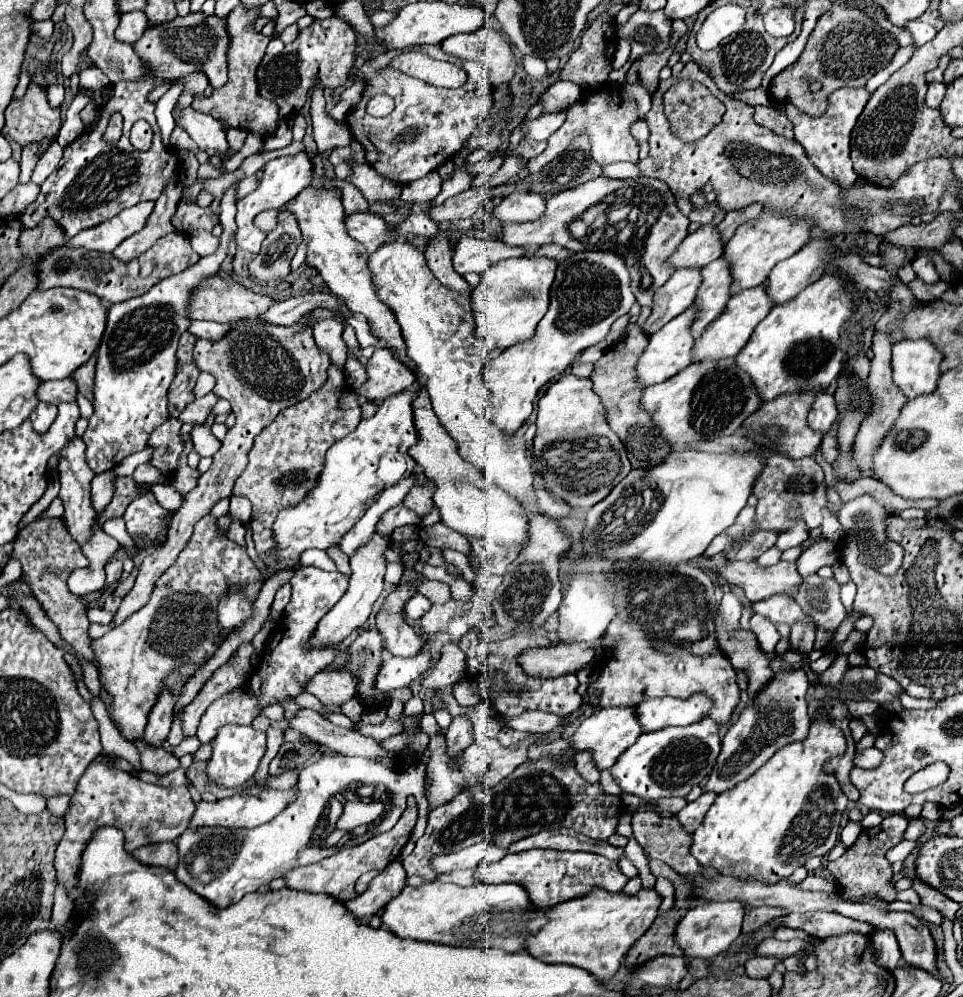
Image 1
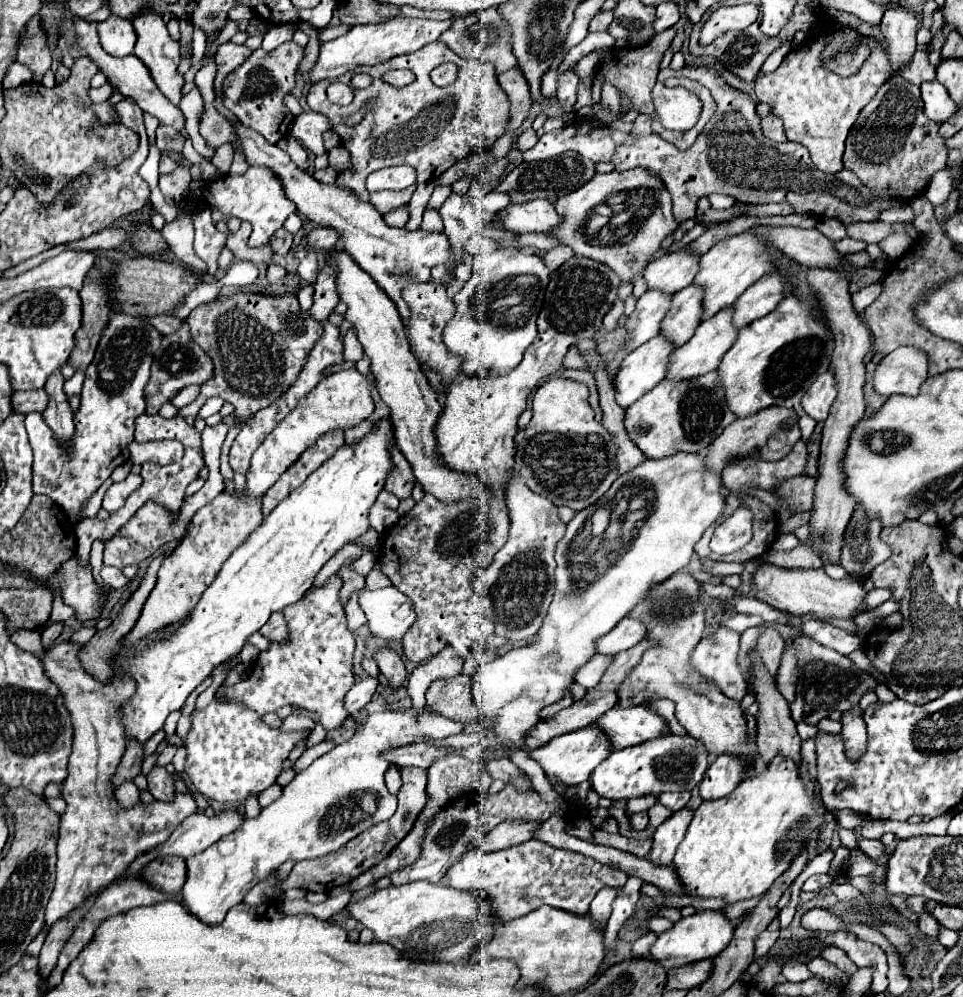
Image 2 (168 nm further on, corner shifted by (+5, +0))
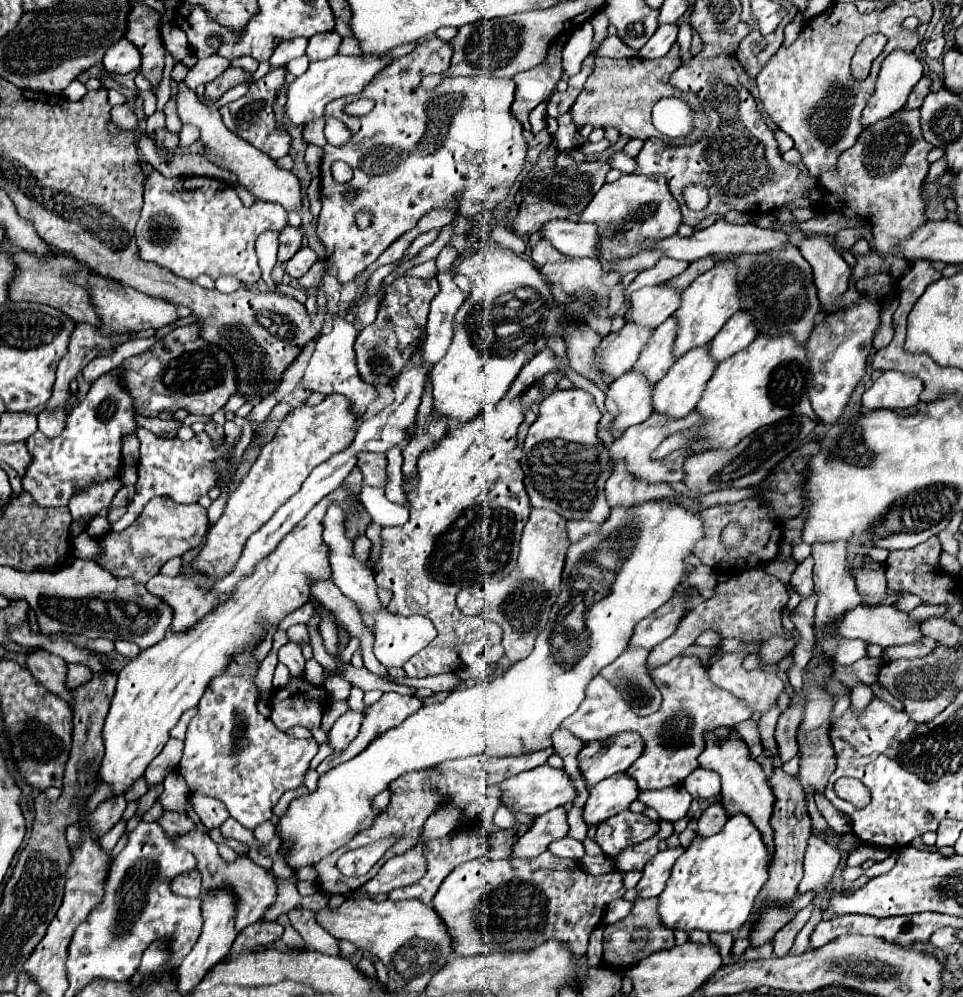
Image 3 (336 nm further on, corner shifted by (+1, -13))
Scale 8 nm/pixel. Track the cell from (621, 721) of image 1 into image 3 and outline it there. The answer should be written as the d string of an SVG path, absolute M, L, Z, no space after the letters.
M549 764L521 772L517 776L511 776L511 778L503 780L499 786L501 786L501 806L509 808L511 812L525 814L525 816L541 816L541 814L545 814L553 808L565 806L567 802L573 802L577 798L571 776L565 770L551 768Z

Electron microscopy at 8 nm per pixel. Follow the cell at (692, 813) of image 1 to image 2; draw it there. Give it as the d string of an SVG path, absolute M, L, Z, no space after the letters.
M683 807L657 827L657 831L653 835L655 843L649 853L649 861L653 861L655 865L669 865L673 861L675 849L683 841L685 831L691 823L691 817L693 817L693 811Z

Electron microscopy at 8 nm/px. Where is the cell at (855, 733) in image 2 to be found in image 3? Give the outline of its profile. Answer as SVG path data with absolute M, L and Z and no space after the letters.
M859 682L859 684L855 684L851 688L851 706L855 706L857 710L861 710L863 706L867 706L871 698L873 698L873 692L871 692L869 684Z

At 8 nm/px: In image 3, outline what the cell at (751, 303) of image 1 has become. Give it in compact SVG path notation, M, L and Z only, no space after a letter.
M701 346L701 348L693 348L689 350L683 358L679 358L671 370L667 372L667 376L663 376L655 388L653 388L653 396L651 396L651 404L653 404L653 412L665 414L669 418L683 418L689 412L695 410L695 404L699 402L707 380L713 376L717 364L713 362L713 358L709 356L709 348Z

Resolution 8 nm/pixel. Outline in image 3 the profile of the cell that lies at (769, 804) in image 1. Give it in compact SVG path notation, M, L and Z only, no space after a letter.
M737 814L711 838L695 836L693 844L677 858L665 890L659 894L659 918L667 928L691 932L735 932L753 910L753 902L769 880L769 852L753 822Z

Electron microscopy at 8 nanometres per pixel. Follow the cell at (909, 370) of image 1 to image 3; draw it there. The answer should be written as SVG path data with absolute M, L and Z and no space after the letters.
M883 372L873 386L863 394L863 410L891 408L905 410L919 402L919 394L923 392L923 382L919 378L903 374L903 372Z

